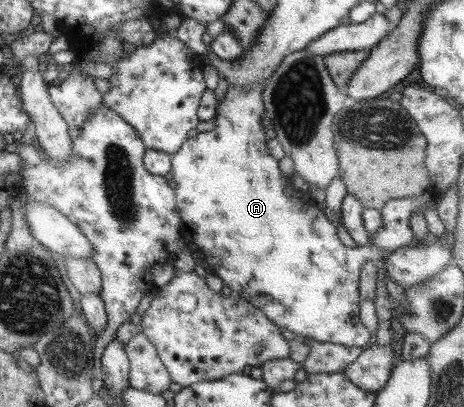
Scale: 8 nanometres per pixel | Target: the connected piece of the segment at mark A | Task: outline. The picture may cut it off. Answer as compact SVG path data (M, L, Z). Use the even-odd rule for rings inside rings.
M254 82L244 86L230 86L227 88L219 107L214 116L214 129L210 132L199 132L195 138L186 139L181 147L171 155L170 173L175 183L175 207L180 216L180 229L178 233L184 241L186 250L189 253L198 256L219 280L230 288L232 294L245 299L249 304L258 308L269 322L272 322L278 328L287 328L297 337L304 337L316 340L317 342L330 342L331 344L340 344L341 346L356 346L365 348L373 342L373 336L369 334L365 326L359 321L359 307L357 302L360 300L357 291L359 271L363 263L375 262L380 258L386 258L389 254L384 248L376 247L373 244L365 244L359 247L345 247L337 238L335 226L323 215L306 192L294 190L289 184L290 176L286 176L279 171L278 161L268 156L266 148L265 134L261 126L260 114L264 113L262 100L260 99L261 89L264 82Z

